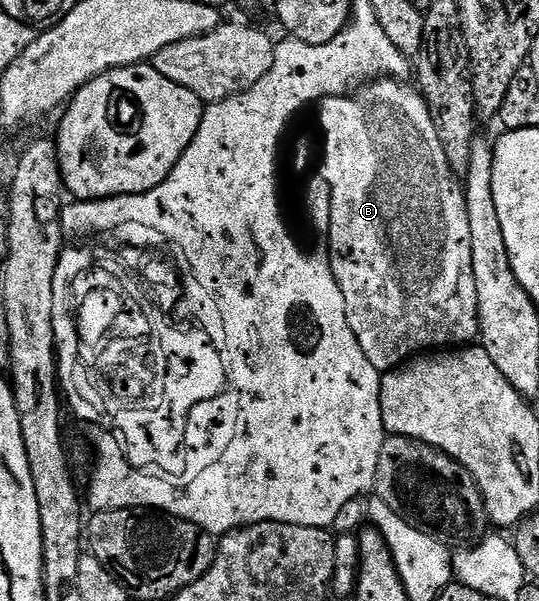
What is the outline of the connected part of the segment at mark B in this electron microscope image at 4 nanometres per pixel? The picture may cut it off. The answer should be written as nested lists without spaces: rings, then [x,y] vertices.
[[[376,80],[376,87],[361,92],[355,100],[330,100],[326,104],[326,131],[320,140],[327,145],[329,156],[326,159],[325,176],[333,189],[333,228],[330,229],[330,243],[333,250],[334,272],[337,273],[339,284],[346,293],[349,305],[352,334],[364,350],[364,358],[385,374],[407,363],[411,358],[429,353],[431,350],[446,350],[455,343],[454,339],[462,332],[462,323],[466,320],[466,308],[462,305],[462,279],[467,279],[470,266],[470,235],[468,234],[468,210],[466,197],[453,175],[448,174],[446,159],[440,150],[440,138],[436,138],[436,126],[432,126],[432,114],[428,110],[422,93],[417,96],[406,92],[394,84],[384,84]]]

